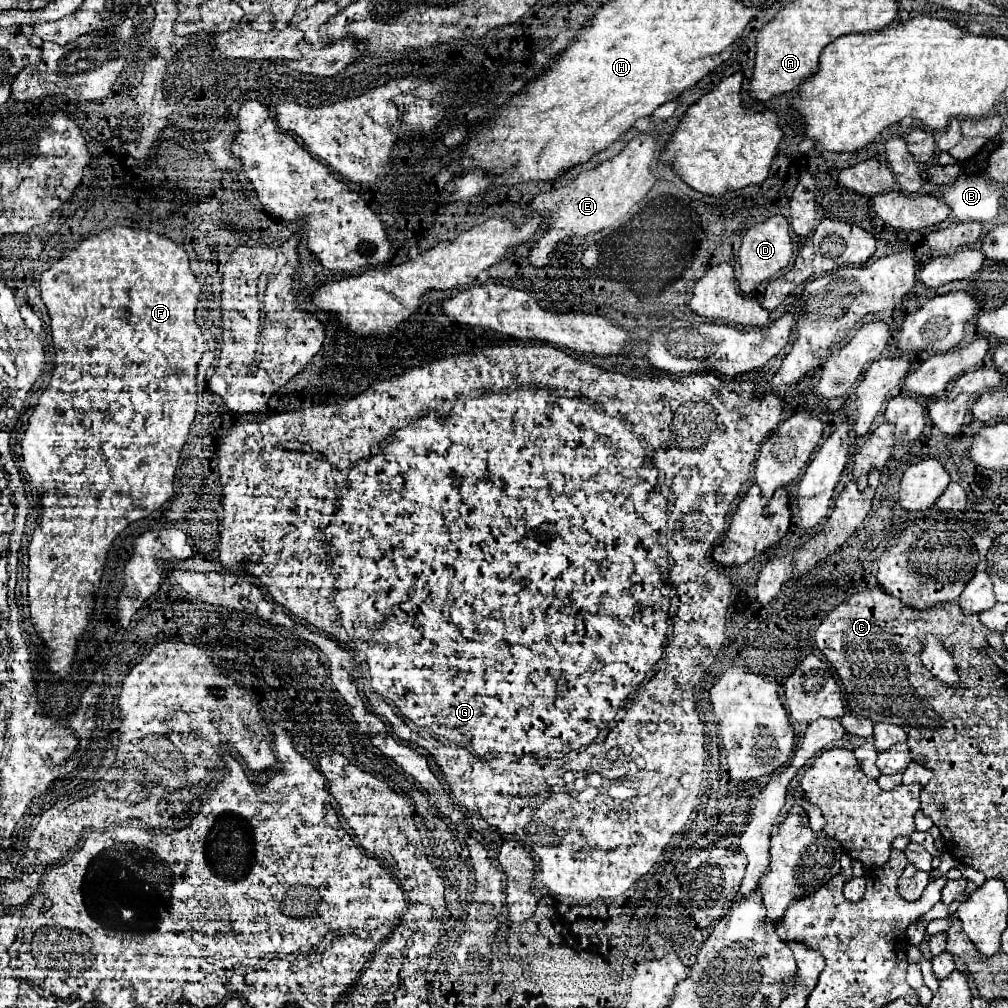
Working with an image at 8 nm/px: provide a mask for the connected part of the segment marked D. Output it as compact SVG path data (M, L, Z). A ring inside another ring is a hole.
M783 215L771 217L765 223L753 225L745 233L741 249L739 249L739 267L741 267L739 287L741 287L741 291L753 293L759 287L759 283L769 281L781 269L785 269L791 261L791 255L793 255L793 243L791 243L791 235L789 235L789 223Z

